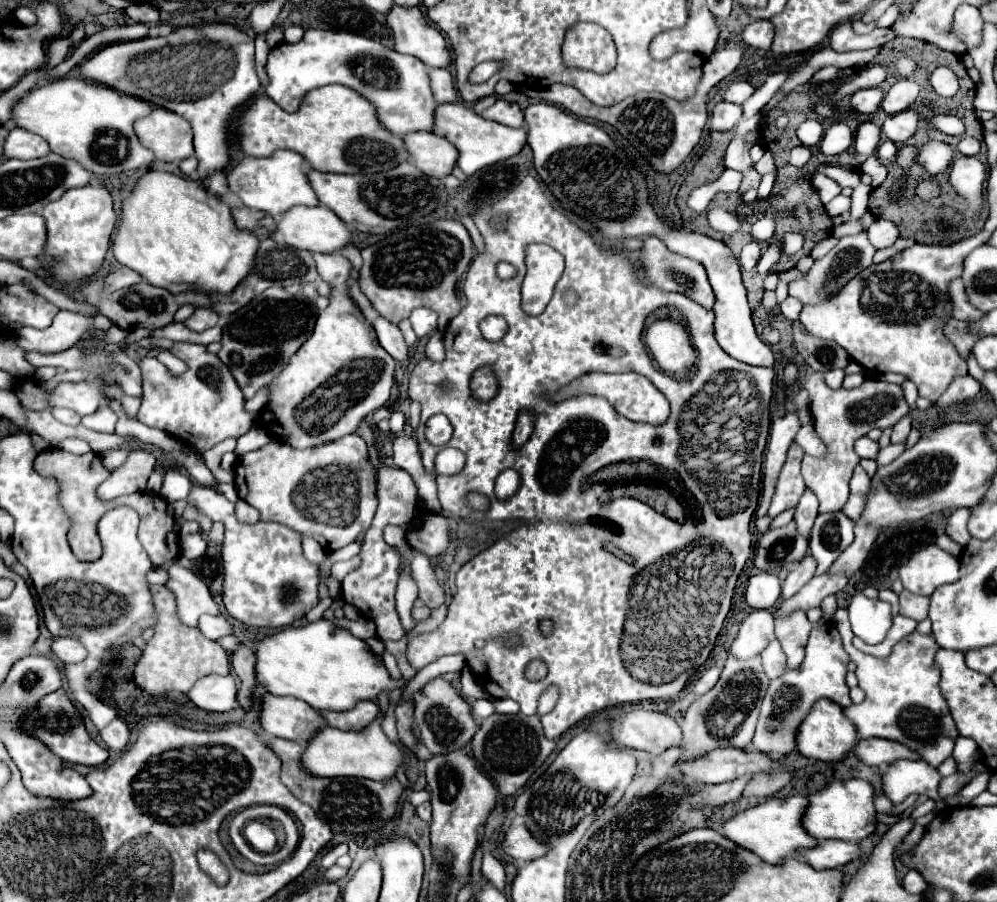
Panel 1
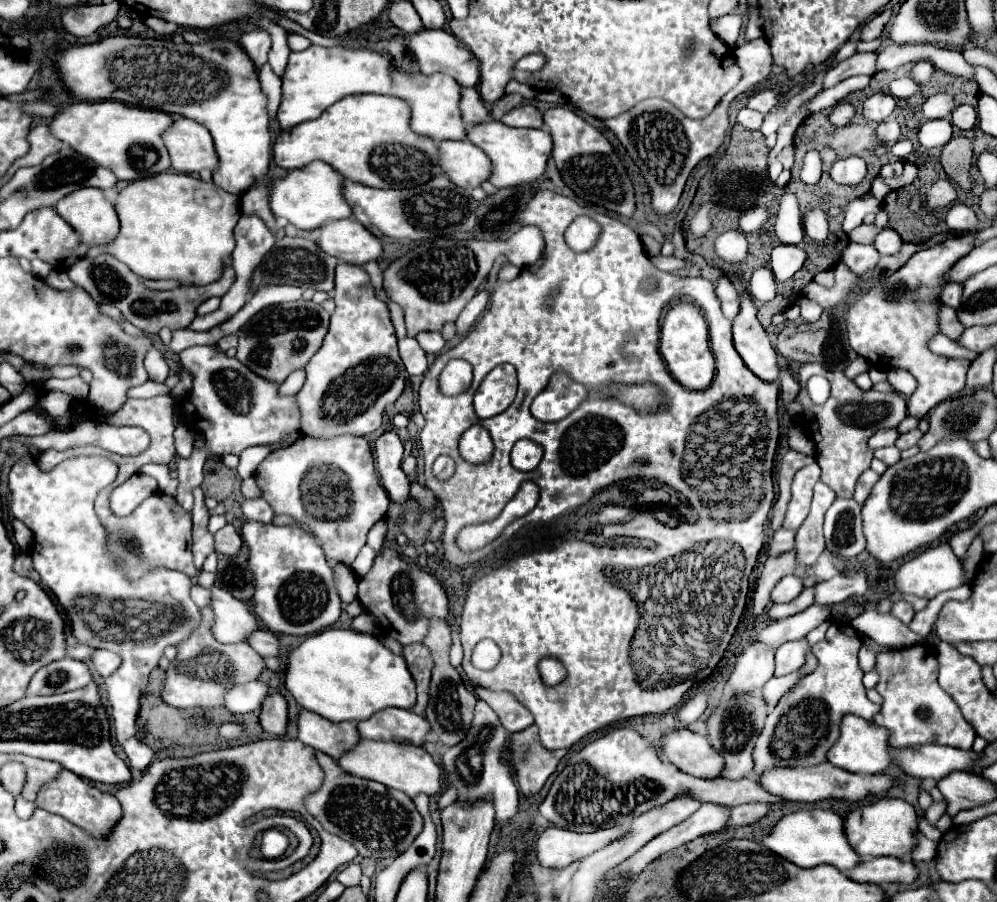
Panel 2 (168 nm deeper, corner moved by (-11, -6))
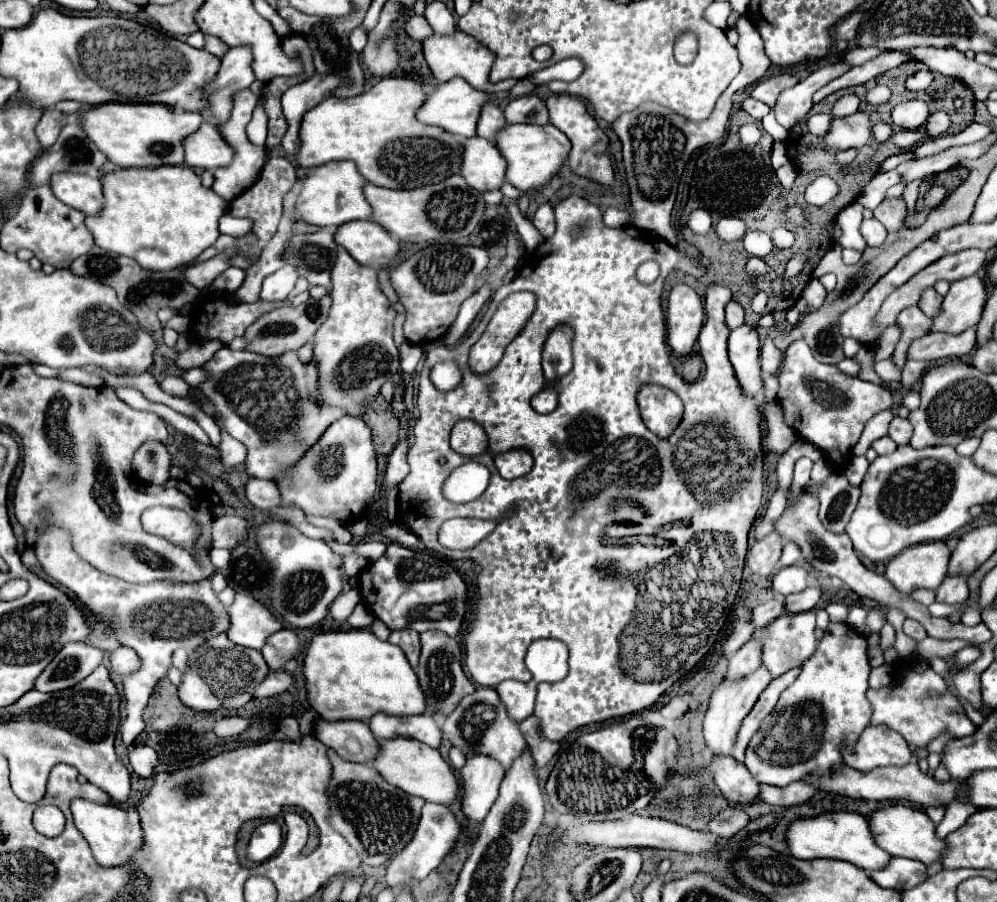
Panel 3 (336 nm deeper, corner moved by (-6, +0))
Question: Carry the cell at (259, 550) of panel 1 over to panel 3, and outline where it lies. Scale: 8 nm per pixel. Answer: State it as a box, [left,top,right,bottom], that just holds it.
[257,522,343,628]

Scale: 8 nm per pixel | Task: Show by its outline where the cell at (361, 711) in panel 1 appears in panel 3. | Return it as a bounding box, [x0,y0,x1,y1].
[369,714,443,748]

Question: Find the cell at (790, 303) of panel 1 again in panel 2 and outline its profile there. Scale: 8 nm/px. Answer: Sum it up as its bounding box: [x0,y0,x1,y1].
[800,300,822,322]

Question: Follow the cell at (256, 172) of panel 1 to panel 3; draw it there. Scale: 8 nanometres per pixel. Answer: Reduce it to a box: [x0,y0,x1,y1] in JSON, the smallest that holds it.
[297,162,371,226]

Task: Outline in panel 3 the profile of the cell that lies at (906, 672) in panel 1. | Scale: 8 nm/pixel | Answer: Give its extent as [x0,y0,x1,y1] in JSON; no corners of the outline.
[867,668,977,748]

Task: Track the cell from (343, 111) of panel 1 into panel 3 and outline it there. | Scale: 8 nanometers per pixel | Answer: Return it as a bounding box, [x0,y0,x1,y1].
[297,78,463,188]

